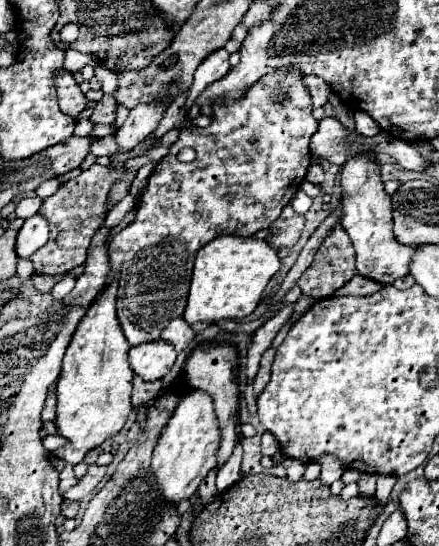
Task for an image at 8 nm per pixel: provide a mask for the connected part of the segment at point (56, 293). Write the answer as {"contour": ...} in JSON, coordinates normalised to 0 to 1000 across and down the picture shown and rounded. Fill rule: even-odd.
{"contour":[[[144,505],[134,516],[130,516],[130,524],[121,527],[121,549],[139,549],[162,527],[171,524],[171,509],[166,505]]]}

